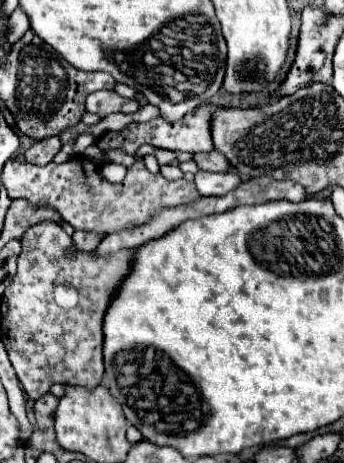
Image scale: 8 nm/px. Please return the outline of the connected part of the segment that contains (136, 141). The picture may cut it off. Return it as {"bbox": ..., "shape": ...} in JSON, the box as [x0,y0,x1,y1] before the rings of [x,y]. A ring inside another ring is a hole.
{"bbox":[97,104,221,156],"shape":[[[201,104],[201,106],[197,106],[197,110],[185,114],[185,118],[181,118],[177,122],[167,122],[161,116],[155,120],[149,120],[149,122],[131,122],[129,126],[125,126],[119,132],[105,132],[101,138],[97,138],[97,142],[101,140],[107,146],[107,150],[123,148],[131,156],[143,144],[151,144],[151,146],[167,148],[167,150],[175,150],[175,152],[209,152],[209,150],[213,150],[213,138],[209,134],[209,118],[213,118],[213,114],[217,110],[221,110],[219,104]]]}

